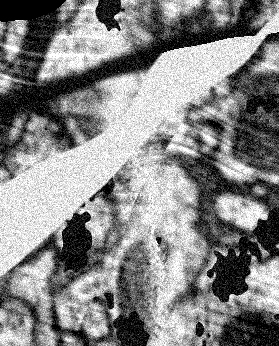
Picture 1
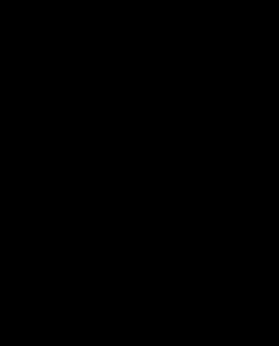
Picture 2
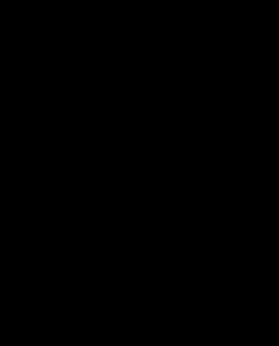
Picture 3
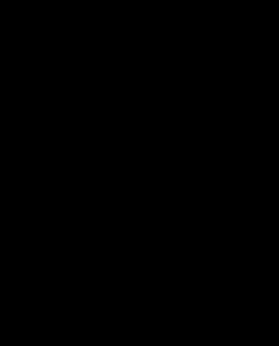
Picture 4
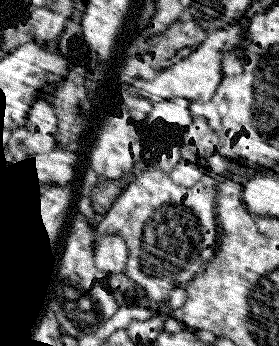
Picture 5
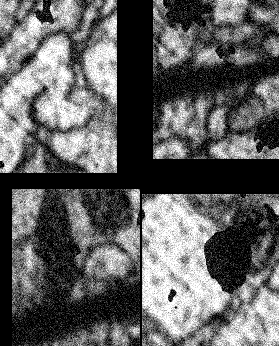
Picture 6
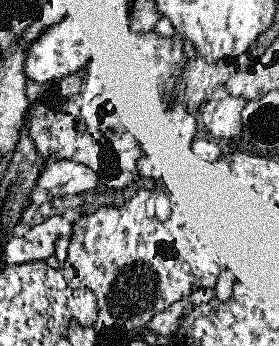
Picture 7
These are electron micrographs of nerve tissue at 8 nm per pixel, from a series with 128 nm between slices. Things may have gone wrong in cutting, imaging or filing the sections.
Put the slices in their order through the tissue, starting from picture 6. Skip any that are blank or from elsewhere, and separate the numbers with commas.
6, 7, 1, 5

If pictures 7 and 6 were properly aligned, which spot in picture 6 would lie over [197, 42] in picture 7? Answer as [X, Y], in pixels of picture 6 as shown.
[146, 315]

